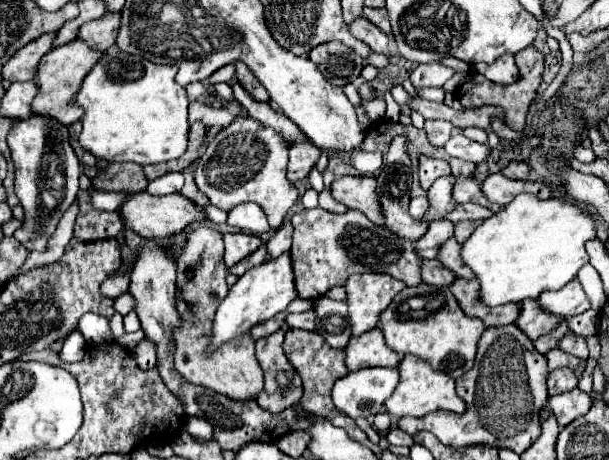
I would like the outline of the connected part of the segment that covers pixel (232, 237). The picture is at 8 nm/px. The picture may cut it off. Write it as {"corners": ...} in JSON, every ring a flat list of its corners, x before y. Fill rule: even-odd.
{"corners":[[225,234,225,264,227,268,231,268,233,264,237,264,239,260,243,260,245,256,249,256,251,252,255,252,263,242,261,238,253,236,253,234]]}

